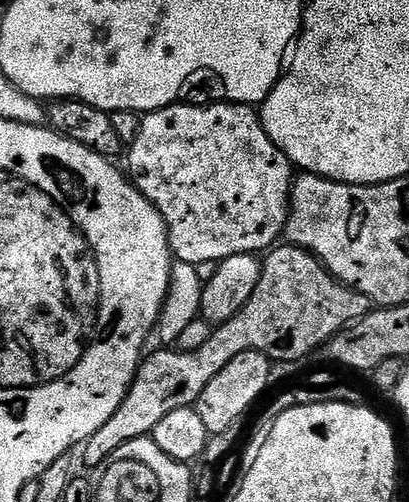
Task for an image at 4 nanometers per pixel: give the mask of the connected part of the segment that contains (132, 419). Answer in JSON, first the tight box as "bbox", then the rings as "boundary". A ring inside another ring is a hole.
{"bbox":[82,245,373,467],"boundary":[[[276,245],[262,259],[262,264],[257,288],[253,288],[253,296],[245,308],[222,326],[214,327],[209,340],[205,340],[201,348],[158,348],[144,357],[117,412],[113,412],[113,416],[109,416],[109,420],[105,420],[105,424],[101,424],[101,428],[82,443],[85,465],[102,467],[111,454],[121,448],[121,444],[151,435],[153,428],[157,428],[157,423],[169,416],[169,412],[177,412],[177,408],[186,406],[194,407],[201,392],[205,392],[205,384],[209,384],[209,380],[213,380],[213,376],[217,376],[217,372],[221,372],[233,356],[246,350],[256,350],[276,363],[299,362],[373,309],[370,298],[343,285],[314,254],[298,246]]]}

